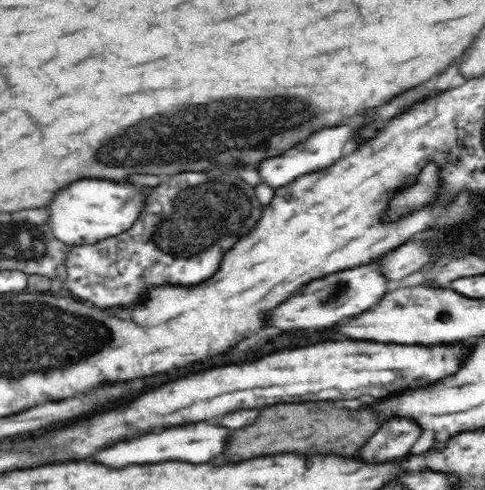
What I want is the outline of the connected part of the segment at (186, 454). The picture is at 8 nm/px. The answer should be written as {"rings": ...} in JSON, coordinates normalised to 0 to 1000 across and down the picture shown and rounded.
{"rings":[[[394,865],[386,873],[357,873],[332,886],[311,886],[311,890],[287,890],[270,902],[245,902],[233,910],[221,910],[204,922],[196,922],[184,943],[208,947],[221,955],[258,955],[266,947],[299,947],[299,943],[340,943],[340,939],[369,939],[369,943],[427,943],[443,922],[452,922],[452,906],[460,906],[460,882],[468,873],[447,873],[435,865]]]}

